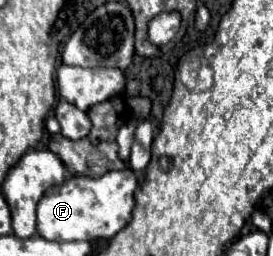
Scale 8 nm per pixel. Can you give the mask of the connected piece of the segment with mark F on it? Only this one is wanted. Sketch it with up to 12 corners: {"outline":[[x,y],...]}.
{"outline":[[136,174],[70,176],[44,192],[46,240],[112,238],[130,222]]}

